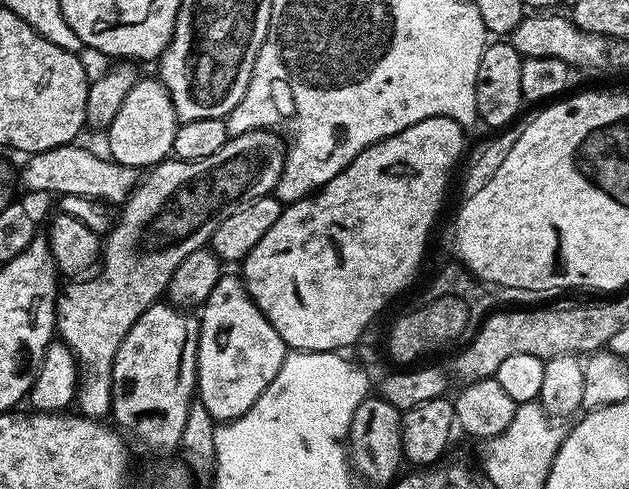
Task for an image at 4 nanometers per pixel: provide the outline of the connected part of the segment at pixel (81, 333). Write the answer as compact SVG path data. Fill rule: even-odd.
M267 128L250 130L246 134L231 137L226 146L222 146L222 150L217 150L215 154L210 154L210 158L169 158L153 164L141 175L140 183L119 209L121 212L116 225L107 229L108 237L103 237L102 259L98 264L100 273L97 276L73 279L65 288L63 285L56 298L56 330L59 339L74 354L78 369L74 404L79 415L104 418L111 413L114 354L118 354L118 346L122 338L126 338L130 326L134 326L140 315L167 293L170 278L182 258L205 247L211 241L214 230L218 230L227 216L252 203L259 196L269 195L275 189L276 183L284 174L286 155L286 140L280 134L279 131Z

